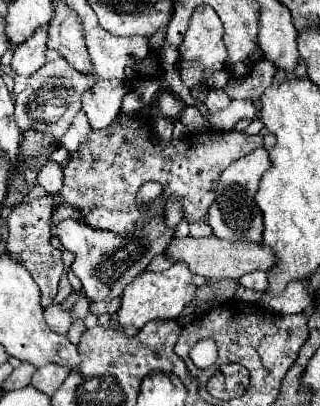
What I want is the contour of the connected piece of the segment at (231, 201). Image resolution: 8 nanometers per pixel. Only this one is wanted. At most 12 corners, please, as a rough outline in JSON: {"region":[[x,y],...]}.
{"region":[[264,147],[222,171],[208,209],[214,237],[262,241],[254,195]]}

